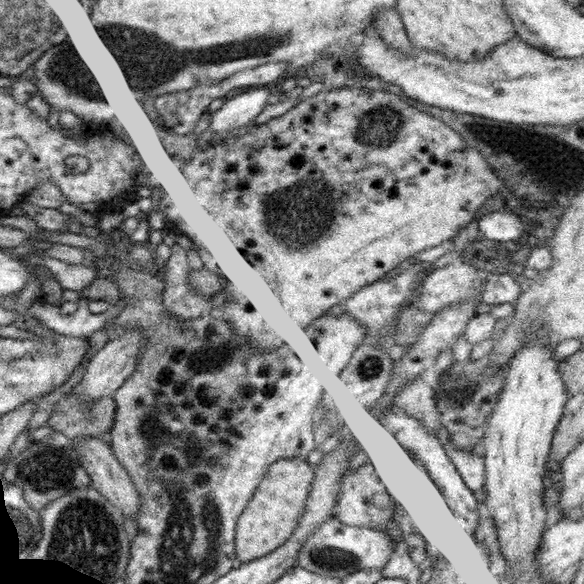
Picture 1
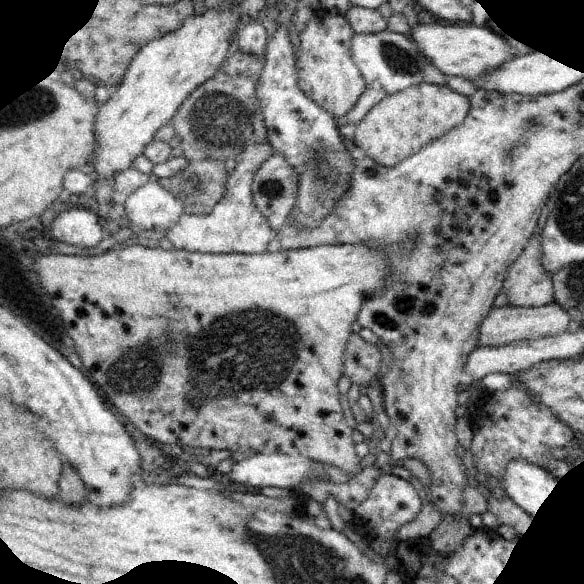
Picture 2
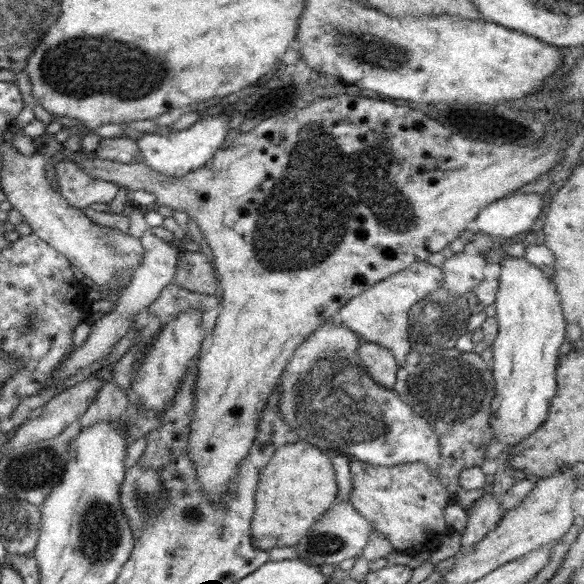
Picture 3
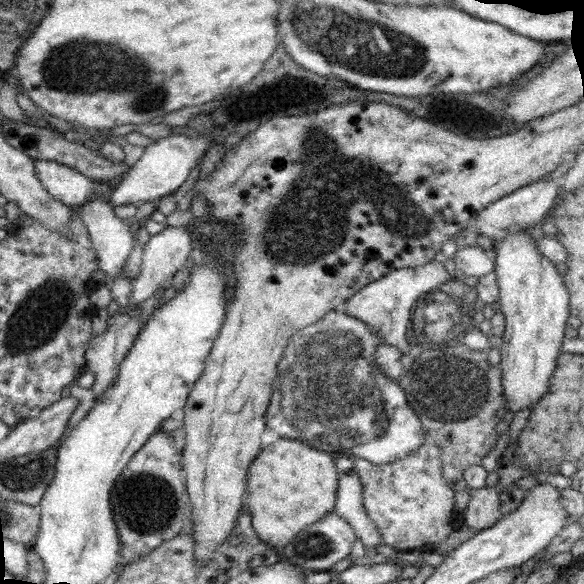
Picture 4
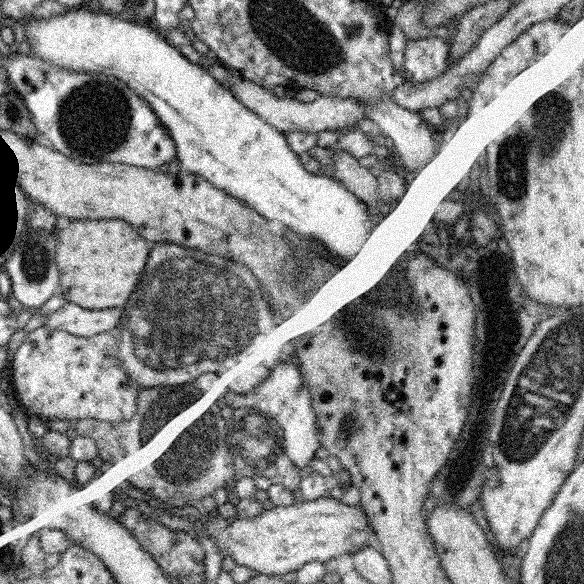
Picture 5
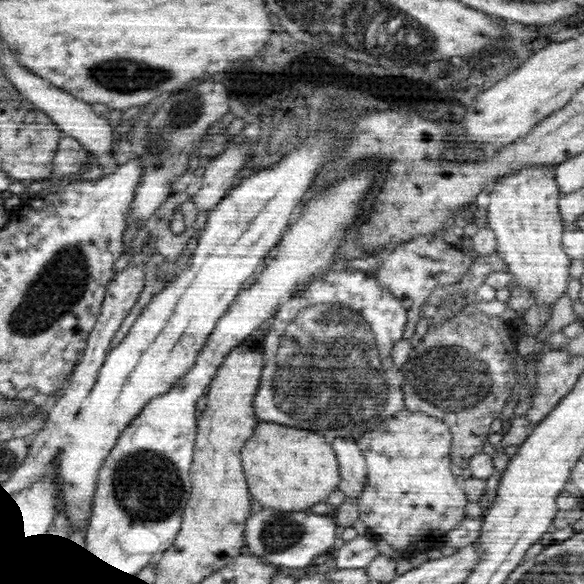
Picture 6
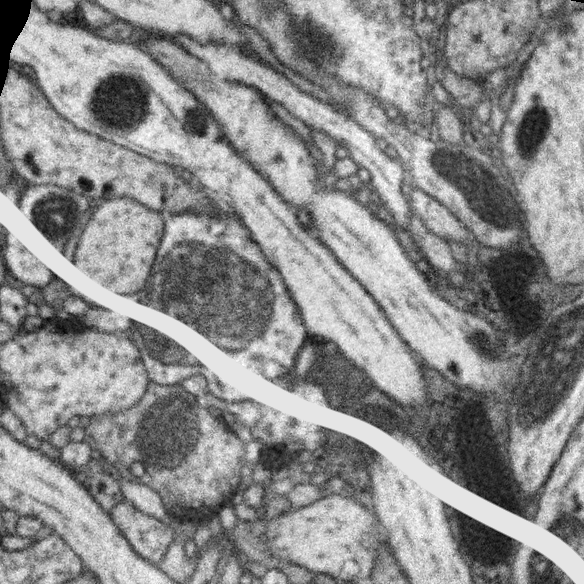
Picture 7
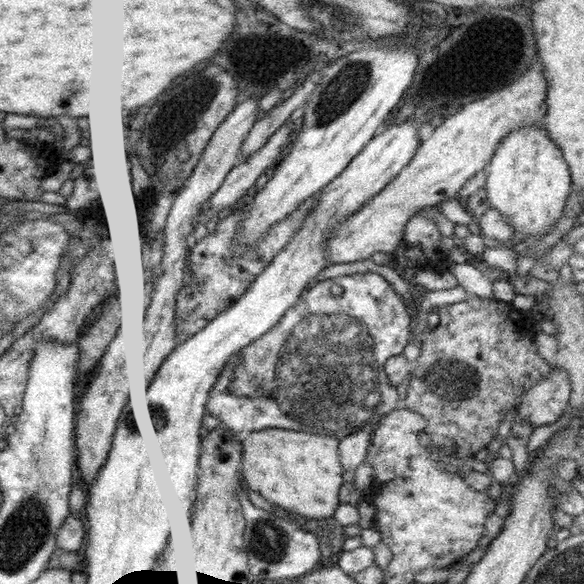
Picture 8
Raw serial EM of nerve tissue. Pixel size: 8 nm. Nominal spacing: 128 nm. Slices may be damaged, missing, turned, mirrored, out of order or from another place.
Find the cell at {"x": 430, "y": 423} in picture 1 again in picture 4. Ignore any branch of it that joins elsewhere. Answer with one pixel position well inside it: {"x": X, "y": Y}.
{"x": 387, "y": 305}

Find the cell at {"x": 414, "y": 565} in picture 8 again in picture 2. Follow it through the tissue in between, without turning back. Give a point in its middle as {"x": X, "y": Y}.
{"x": 326, "y": 73}

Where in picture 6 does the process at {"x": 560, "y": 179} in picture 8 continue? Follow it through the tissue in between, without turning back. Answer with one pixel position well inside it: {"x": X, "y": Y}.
{"x": 524, "y": 211}

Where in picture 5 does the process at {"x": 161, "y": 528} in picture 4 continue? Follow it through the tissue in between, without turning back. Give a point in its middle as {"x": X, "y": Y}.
{"x": 88, "y": 117}

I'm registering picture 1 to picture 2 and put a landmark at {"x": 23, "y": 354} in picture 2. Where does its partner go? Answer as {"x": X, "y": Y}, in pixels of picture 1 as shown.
{"x": 483, "y": 89}

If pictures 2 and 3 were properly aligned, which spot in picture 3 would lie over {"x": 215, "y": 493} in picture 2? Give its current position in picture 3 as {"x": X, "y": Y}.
{"x": 242, "y": 83}

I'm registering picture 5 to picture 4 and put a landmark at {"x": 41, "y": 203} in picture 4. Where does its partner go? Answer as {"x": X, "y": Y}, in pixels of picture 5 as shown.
{"x": 400, "y": 42}

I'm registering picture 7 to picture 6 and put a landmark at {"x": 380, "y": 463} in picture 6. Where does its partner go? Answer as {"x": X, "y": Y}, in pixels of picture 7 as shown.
{"x": 94, "y": 348}

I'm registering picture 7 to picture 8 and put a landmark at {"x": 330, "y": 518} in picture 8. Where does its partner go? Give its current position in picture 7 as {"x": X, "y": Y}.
{"x": 59, "y": 288}

